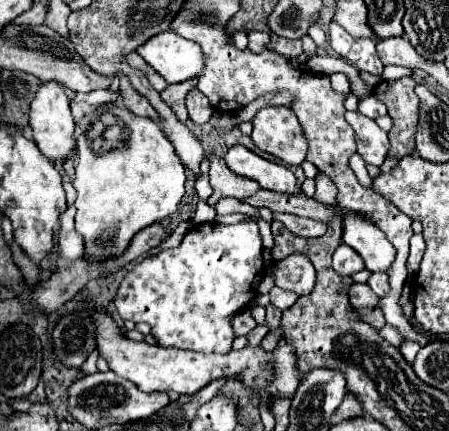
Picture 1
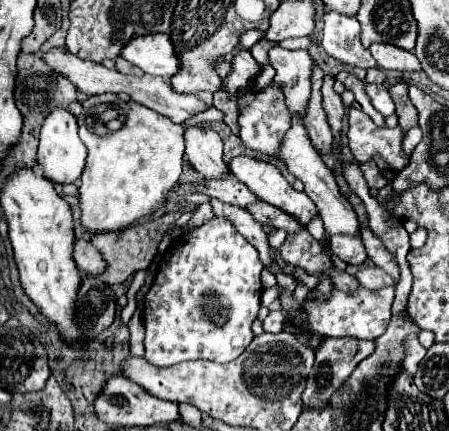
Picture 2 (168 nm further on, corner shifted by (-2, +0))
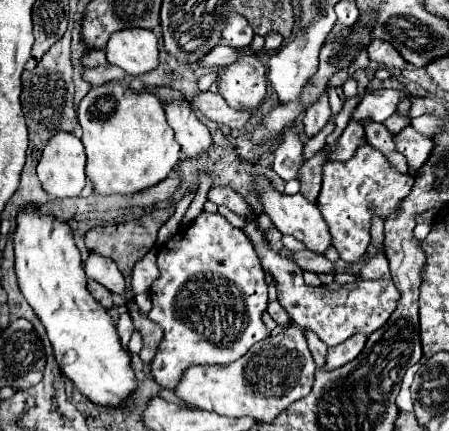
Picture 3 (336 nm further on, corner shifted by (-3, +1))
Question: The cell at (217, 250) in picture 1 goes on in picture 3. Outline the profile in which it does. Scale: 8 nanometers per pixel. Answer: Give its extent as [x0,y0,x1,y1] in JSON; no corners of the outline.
[149,211,271,389]

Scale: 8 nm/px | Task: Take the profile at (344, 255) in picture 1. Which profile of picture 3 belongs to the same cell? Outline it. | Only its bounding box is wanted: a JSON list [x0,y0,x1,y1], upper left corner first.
[317,143,415,263]

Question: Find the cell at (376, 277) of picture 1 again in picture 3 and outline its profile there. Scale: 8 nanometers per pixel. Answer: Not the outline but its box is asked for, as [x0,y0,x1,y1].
[361,253,391,279]

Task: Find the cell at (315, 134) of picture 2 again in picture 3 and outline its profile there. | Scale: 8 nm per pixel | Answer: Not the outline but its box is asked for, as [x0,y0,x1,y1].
[299,151,327,203]

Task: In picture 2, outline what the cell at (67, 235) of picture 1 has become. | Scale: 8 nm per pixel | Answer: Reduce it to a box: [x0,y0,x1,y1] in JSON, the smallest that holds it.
[74,238,104,274]

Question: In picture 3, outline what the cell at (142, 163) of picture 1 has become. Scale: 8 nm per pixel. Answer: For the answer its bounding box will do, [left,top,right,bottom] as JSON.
[77,83,181,195]

